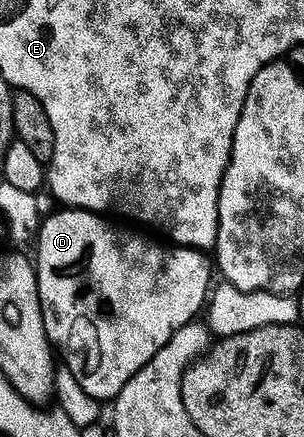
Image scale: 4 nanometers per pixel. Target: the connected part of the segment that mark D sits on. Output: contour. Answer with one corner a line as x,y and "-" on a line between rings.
65,206
57,209
50,217
43,219
38,226
36,245
38,244
38,256
36,255
36,271
38,273
38,293
40,294
40,306
42,307
42,317
44,318
44,330
48,334
51,345
56,349
61,363
80,382
80,387
84,394
88,394
99,402
113,401
114,397
120,394
120,390
125,386
142,367
149,362
180,330
185,324
191,323
198,311
203,311
208,300
210,288
210,268
212,272
212,260
205,251
196,248
183,248
180,244
163,242
161,239
149,240
146,236
141,236
138,232
125,232
122,228
117,228
114,224
109,224
105,215
88,212
84,208
68,208

